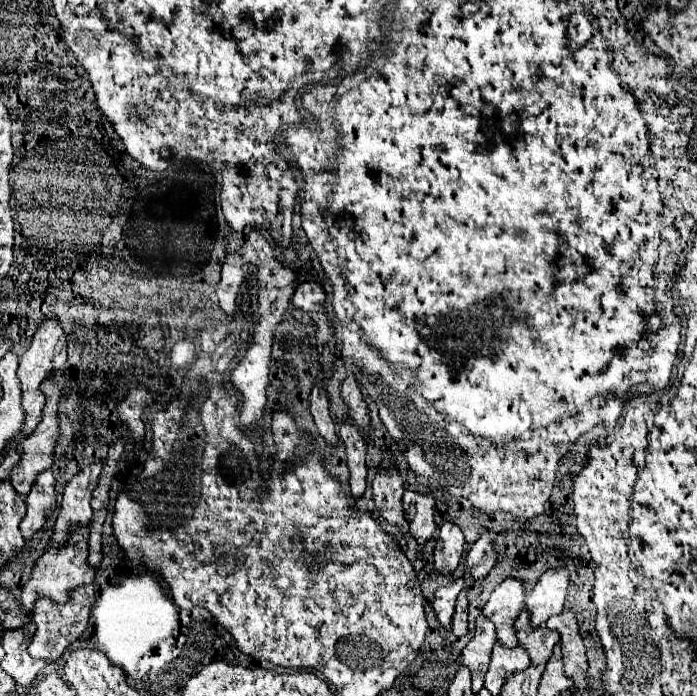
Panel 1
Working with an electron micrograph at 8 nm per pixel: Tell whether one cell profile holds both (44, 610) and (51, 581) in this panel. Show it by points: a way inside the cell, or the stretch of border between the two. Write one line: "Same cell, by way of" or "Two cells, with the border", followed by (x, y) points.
Two cells, with the border (30, 616), (32, 616), (36, 602), (39, 599), (46, 597), (57, 605), (64, 605), (69, 601), (71, 593), (75, 589), (91, 585)

